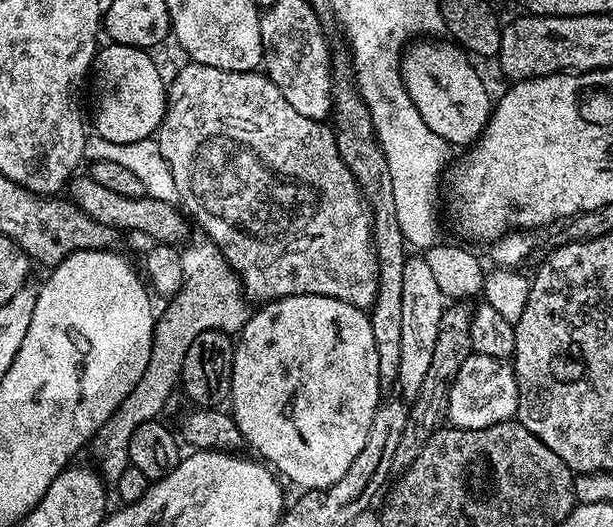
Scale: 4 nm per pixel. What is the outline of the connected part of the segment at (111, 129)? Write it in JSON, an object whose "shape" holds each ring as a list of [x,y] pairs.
{"shape":[[[107,43],[96,52],[93,77],[97,79],[96,129],[103,141],[128,145],[148,140],[166,113],[167,89],[150,52],[127,44]]]}

